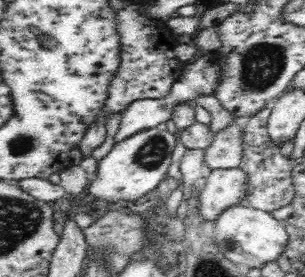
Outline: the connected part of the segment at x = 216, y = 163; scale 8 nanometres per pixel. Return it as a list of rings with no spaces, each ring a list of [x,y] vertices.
[[[232,122],[221,133],[213,136],[213,140],[204,154],[204,161],[207,162],[211,170],[241,166],[243,155],[241,126],[240,122]]]

